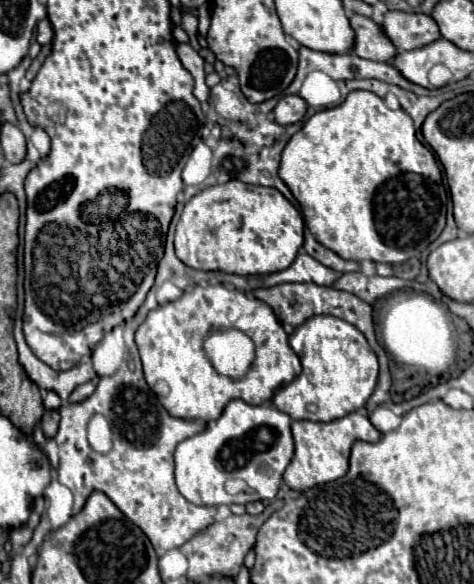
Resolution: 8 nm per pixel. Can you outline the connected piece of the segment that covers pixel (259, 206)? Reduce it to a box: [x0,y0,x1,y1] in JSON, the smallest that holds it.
[175,180,303,276]

